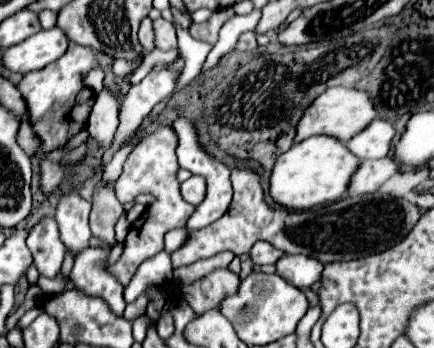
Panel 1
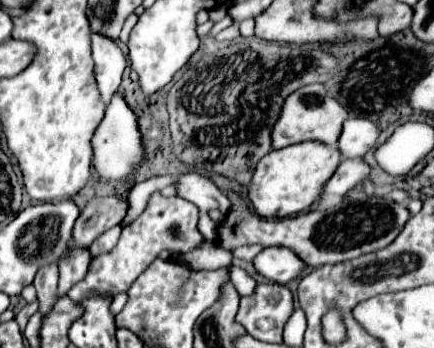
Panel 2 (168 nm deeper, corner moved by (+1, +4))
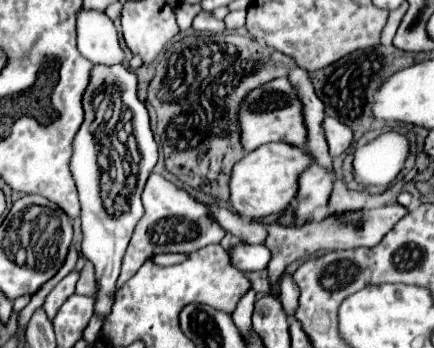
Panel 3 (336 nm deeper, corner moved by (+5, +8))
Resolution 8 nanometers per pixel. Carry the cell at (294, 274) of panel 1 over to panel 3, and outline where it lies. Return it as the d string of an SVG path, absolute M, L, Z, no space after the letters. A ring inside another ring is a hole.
M240 242L234 248L230 248L228 256L230 256L230 264L242 272L264 270L270 262L270 250L266 246L252 246L246 242Z

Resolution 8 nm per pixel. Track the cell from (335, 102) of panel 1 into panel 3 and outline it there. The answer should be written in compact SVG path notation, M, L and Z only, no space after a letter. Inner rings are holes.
M276 78L268 84L262 84L246 94L244 104L240 104L240 144L244 152L252 152L254 148L268 142L286 142L294 146L306 144L306 126L302 120L302 106L296 96L296 90L288 82L288 78Z

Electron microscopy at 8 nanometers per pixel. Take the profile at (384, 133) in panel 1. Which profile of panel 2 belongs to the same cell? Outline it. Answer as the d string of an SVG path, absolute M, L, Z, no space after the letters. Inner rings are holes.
M362 116L348 118L342 128L342 136L338 140L340 154L344 158L362 158L368 150L376 146L378 136L380 136L380 128L376 128L372 120Z

